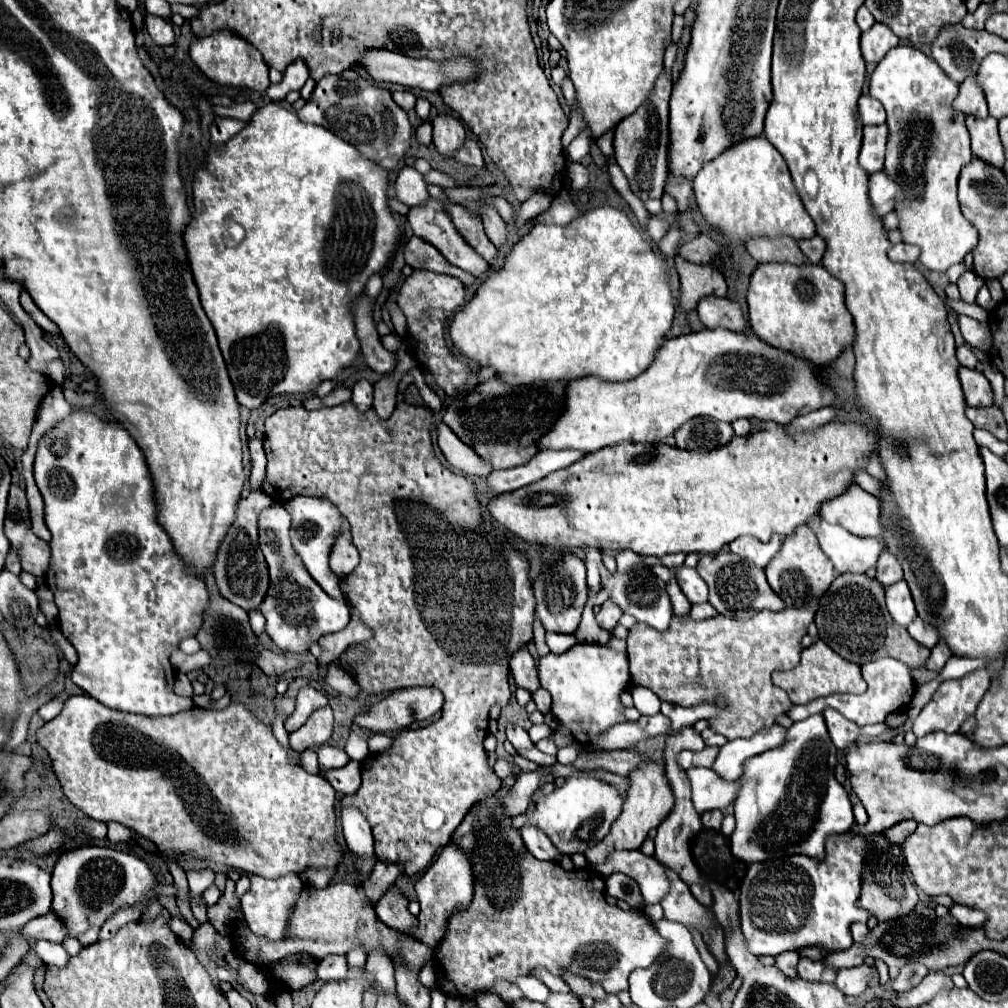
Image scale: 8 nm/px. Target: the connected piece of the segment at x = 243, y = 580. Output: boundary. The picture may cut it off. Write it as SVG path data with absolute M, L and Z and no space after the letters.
M252 491L249 497L239 501L237 517L221 541L217 561L213 565L221 595L245 611L257 611L269 589L269 569L257 541L257 515L261 509L270 507L272 502L273 499L262 491Z

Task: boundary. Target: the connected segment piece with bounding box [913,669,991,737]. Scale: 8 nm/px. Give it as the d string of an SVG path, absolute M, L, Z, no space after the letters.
M977 669L961 679L955 679L955 681L945 681L941 683L941 687L933 693L931 701L923 707L923 711L919 713L919 717L913 721L913 733L917 737L923 737L927 733L933 733L933 731L945 731L945 733L957 733L961 723L971 717L981 701L981 697L985 695L985 691L989 689L991 685L991 677L989 677L989 671L987 669Z

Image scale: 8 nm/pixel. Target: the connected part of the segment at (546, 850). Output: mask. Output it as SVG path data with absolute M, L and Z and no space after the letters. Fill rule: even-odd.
M527 823L519 829L519 833L521 833L521 839L523 839L527 851L531 855L535 855L537 859L541 859L541 861L559 861L561 859L561 853L553 847L549 837L541 829ZM557 853L559 853L559 857L557 857Z

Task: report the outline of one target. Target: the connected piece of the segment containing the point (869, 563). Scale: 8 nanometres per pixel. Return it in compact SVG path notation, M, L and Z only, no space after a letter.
M823 521L817 527L815 535L837 573L865 573L877 563L883 551L883 545L877 539L851 535L843 527Z

